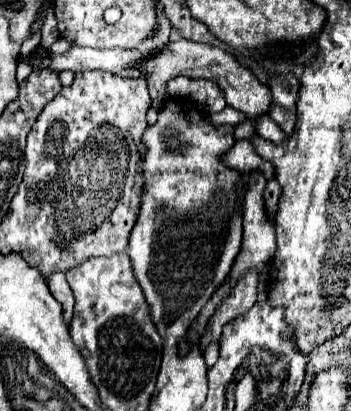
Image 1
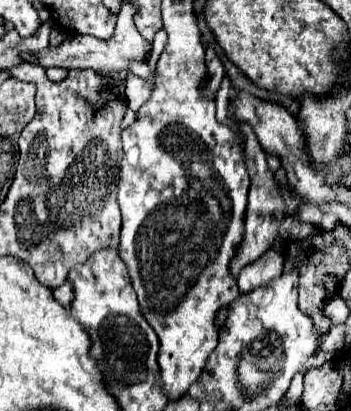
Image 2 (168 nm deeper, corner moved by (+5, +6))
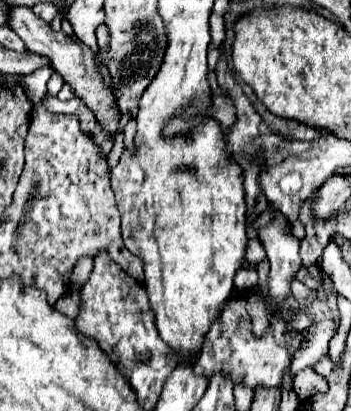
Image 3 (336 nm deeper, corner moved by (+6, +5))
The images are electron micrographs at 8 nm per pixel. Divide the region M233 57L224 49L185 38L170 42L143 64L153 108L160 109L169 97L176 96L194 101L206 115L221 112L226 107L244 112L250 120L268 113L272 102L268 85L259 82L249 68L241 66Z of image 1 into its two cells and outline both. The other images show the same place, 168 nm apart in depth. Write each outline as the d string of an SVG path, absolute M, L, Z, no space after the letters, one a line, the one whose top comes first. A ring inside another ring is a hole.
M185 38L170 42L162 51L143 64L143 69L148 75L146 80L153 108L160 109L167 103L170 94L168 94L166 87L171 78L186 76L189 79L203 78L218 84L224 93L228 107L244 112L244 115L247 115L250 120L259 117L260 114L268 113L269 105L272 102L268 85L259 82L257 76L249 68L241 66L233 57L224 49Z
M176 76L167 82L166 90L170 97L186 97L194 101L198 109L202 109L206 115L221 112L228 107L221 88L211 80L193 80L186 76Z

